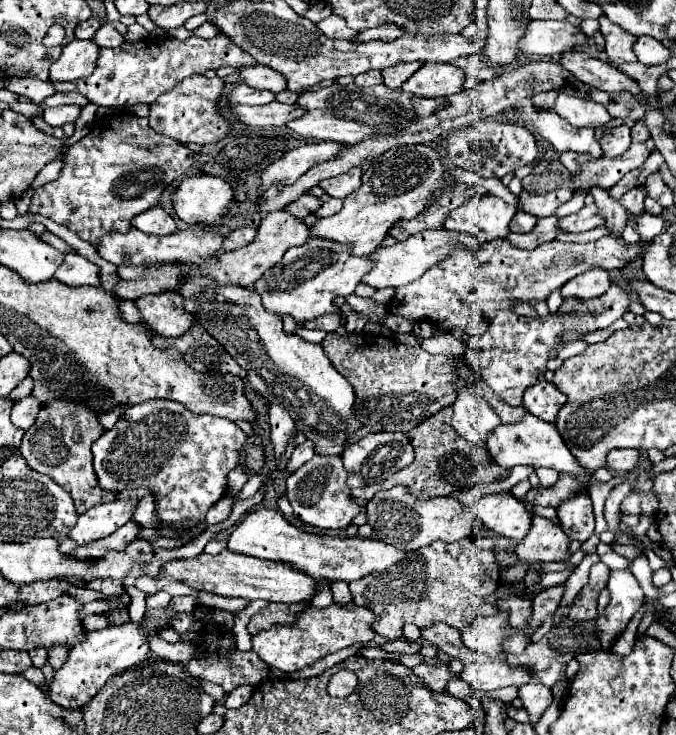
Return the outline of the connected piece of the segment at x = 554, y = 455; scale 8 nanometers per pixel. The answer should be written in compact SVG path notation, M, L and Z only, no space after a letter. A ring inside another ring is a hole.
M524 413L524 417L520 417L516 423L504 425L500 423L488 437L486 441L488 453L492 455L492 459L498 461L498 465L510 469L514 465L532 465L532 467L550 467L556 469L558 473L566 473L578 479L578 483L584 489L590 489L592 485L602 485L602 481L598 481L592 473L588 473L576 459L574 455L568 451L564 439L560 437L558 429L554 423L544 423L534 415Z

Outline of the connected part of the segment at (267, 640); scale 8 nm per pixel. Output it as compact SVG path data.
M354 603L348 605L328 605L324 609L306 607L296 615L296 621L292 625L272 625L266 631L260 631L252 637L252 651L256 651L270 667L282 669L282 671L298 671L314 661L322 659L328 653L336 653L350 645L366 645L374 639L372 631L374 613L366 607L358 607Z

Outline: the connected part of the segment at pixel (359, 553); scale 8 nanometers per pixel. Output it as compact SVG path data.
M258 509L246 513L240 523L234 525L234 531L228 537L228 549L234 553L244 553L260 559L274 559L290 563L296 571L306 573L312 579L328 577L332 581L344 579L354 581L368 573L384 571L386 567L398 563L404 557L404 551L394 549L382 541L374 539L360 539L360 537L328 537L328 535L312 535L300 531L298 527L290 525L282 513L272 509Z

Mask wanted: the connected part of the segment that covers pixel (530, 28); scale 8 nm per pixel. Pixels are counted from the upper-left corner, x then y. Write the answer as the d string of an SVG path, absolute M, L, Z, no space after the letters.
M532 19L518 41L518 49L524 57L542 59L562 53L564 49L586 47L588 43L590 39L566 21Z

